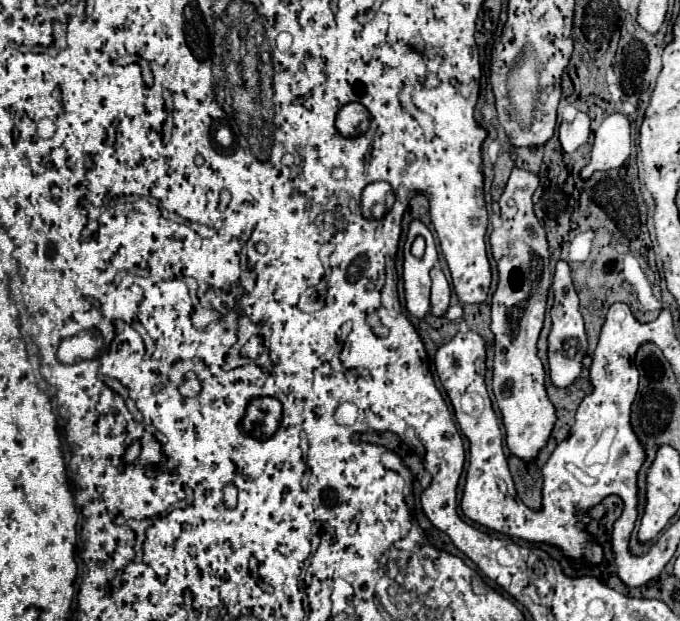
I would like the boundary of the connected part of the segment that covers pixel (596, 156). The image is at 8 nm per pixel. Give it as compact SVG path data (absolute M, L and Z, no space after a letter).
M614 113L595 131L591 160L580 176L587 180L594 172L619 168L631 154L631 124L625 114Z

